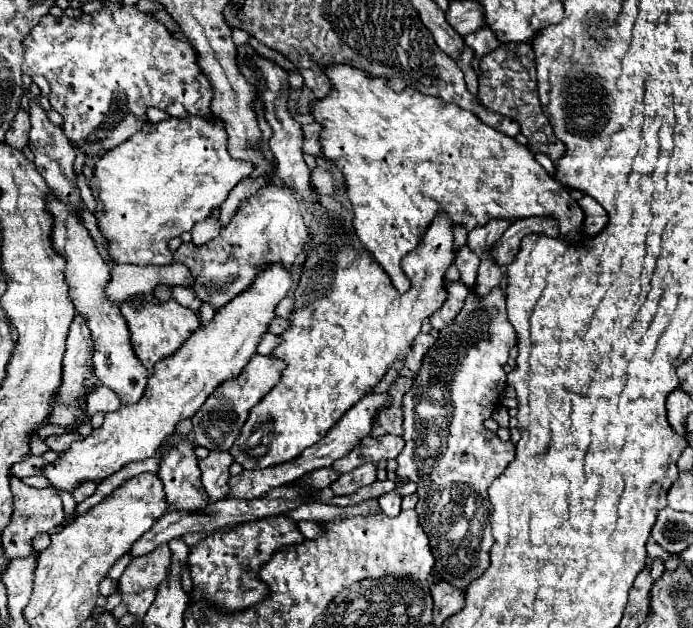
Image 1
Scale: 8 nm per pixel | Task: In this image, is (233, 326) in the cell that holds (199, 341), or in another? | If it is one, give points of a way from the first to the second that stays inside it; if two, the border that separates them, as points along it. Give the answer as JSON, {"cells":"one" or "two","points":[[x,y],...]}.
{"cells":"one","points":[[216,336]]}

